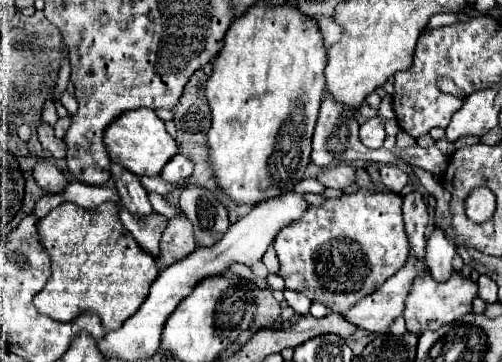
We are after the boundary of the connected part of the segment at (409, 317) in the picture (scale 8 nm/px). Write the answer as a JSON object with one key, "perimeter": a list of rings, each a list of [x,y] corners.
{"perimeter":[[[458,272],[446,282],[438,284],[432,280],[432,276],[426,276],[426,280],[414,280],[414,288],[410,288],[406,296],[406,310],[404,310],[404,320],[406,320],[406,330],[414,334],[422,334],[424,330],[436,330],[444,324],[450,324],[464,314],[472,312],[472,300],[478,296],[478,288],[472,280],[462,278]]]}

